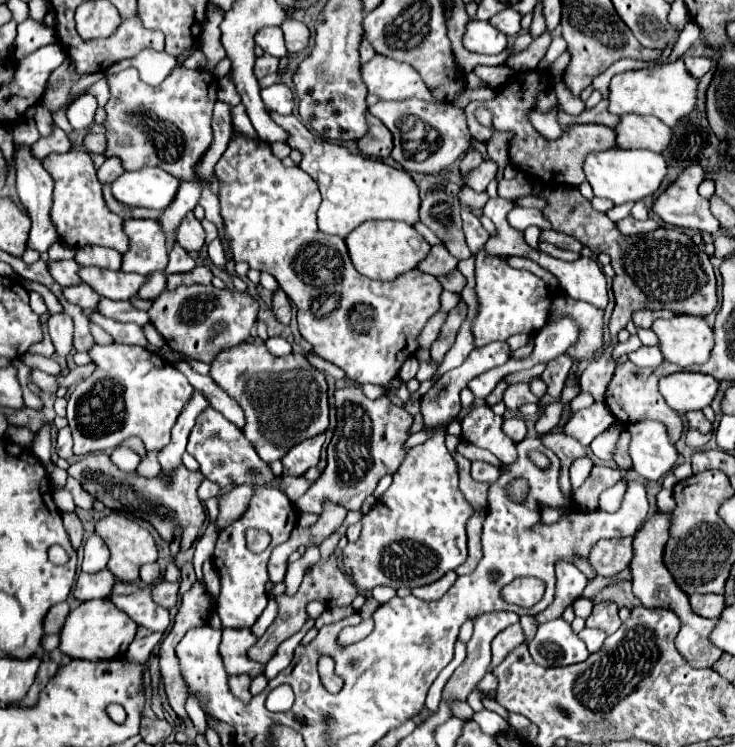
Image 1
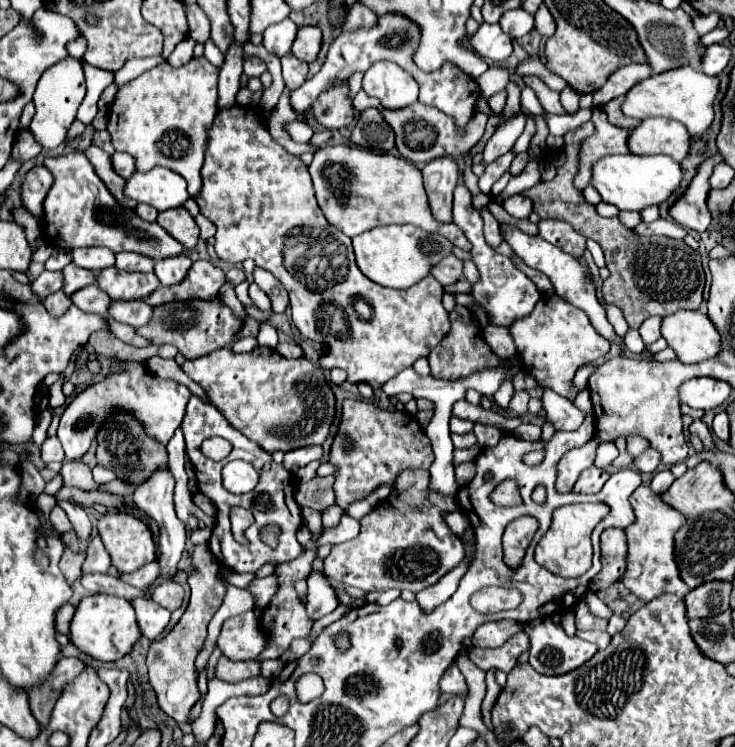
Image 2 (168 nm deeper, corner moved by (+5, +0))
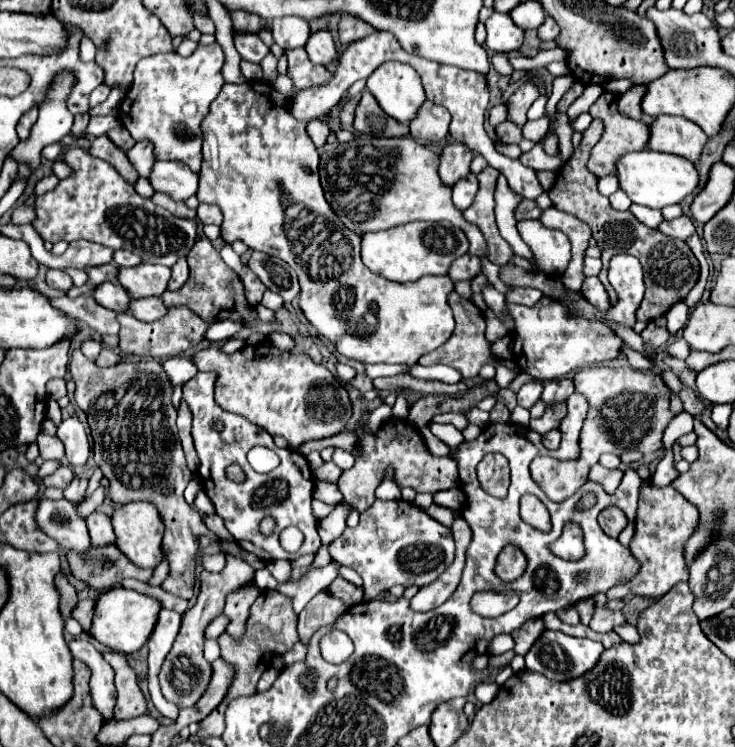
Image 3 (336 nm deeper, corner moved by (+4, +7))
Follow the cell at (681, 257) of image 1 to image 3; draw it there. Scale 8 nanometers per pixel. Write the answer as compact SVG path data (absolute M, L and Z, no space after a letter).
M594 119L590 123L590 127L582 133L582 141L580 141L578 149L574 151L574 155L558 171L556 181L554 181L552 189L548 191L548 197L556 209L578 217L592 229L592 237L596 239L596 245L602 249L602 263L604 263L598 279L606 287L612 303L618 301L618 295L614 293L612 285L608 283L608 259L612 259L614 255L620 255L620 253L628 253L628 255L634 255L636 259L640 259L640 263L644 267L646 295L642 299L642 305L636 309L636 319L638 321L654 321L654 319L662 317L672 305L684 301L684 297L690 293L690 289L698 283L700 265L698 265L698 259L694 257L692 249L684 241L668 237L668 235L660 233L658 229L650 229L650 227L642 225L630 211L612 209L608 197L602 197L598 193L596 177L592 177L592 173L586 169L586 161L590 157L590 149L602 137L602 131L604 131L604 123L600 119Z

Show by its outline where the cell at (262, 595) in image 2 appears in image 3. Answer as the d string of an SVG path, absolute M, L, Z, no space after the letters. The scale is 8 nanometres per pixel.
M232 555L226 557L226 567L222 573L200 573L200 593L196 597L196 603L182 615L178 637L162 663L160 687L162 687L162 695L168 701L176 703L178 707L192 707L202 697L202 693L208 687L208 679L212 675L212 667L206 663L202 655L204 631L222 613L226 595L232 591L238 591L240 587L246 587L248 583L254 583L254 569L242 559Z

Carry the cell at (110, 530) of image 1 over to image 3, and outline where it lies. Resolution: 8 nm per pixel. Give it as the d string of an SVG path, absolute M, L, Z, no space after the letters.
M136 501L118 507L112 515L112 527L116 533L116 547L128 557L128 561L132 561L138 567L150 567L150 569L154 569L160 563L162 559L160 543L162 543L164 525L160 523L160 515L156 507L152 507L152 503Z

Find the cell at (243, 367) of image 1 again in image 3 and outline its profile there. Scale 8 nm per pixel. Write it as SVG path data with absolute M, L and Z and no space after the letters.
M270 341L246 345L232 355L226 355L220 347L212 345L196 351L190 359L196 363L198 371L214 371L218 375L216 403L224 411L246 417L250 423L266 429L272 437L284 437L290 449L296 449L310 439L336 435L352 415L346 389L324 365L314 363L302 353L280 351Z

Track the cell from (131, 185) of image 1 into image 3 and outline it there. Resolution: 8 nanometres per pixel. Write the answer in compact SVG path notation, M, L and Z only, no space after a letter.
M156 161L148 179L154 191L166 193L174 201L186 201L198 191L198 175L180 161Z

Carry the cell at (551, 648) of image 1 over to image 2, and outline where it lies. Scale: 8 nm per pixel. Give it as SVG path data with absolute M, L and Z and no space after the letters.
M541 618L541 620L535 620L531 624L525 624L523 630L531 638L529 664L539 674L545 674L545 676L561 676L561 674L567 674L567 672L583 666L597 652L597 646L595 644L585 642L585 640L579 640L577 636L567 636L561 626L557 626L557 624L551 622L551 618Z

